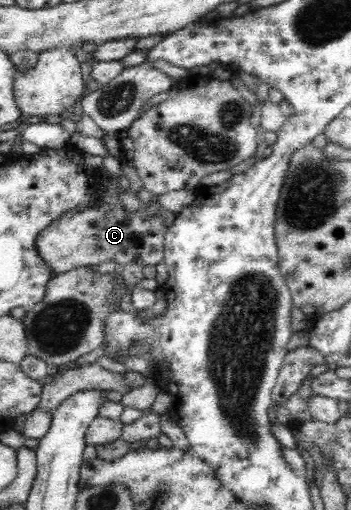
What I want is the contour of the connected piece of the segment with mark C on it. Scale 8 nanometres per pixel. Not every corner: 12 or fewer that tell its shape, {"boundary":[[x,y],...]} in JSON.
{"boundary":[[84,208],[42,229],[52,276],[110,260],[154,266],[162,222]]}

